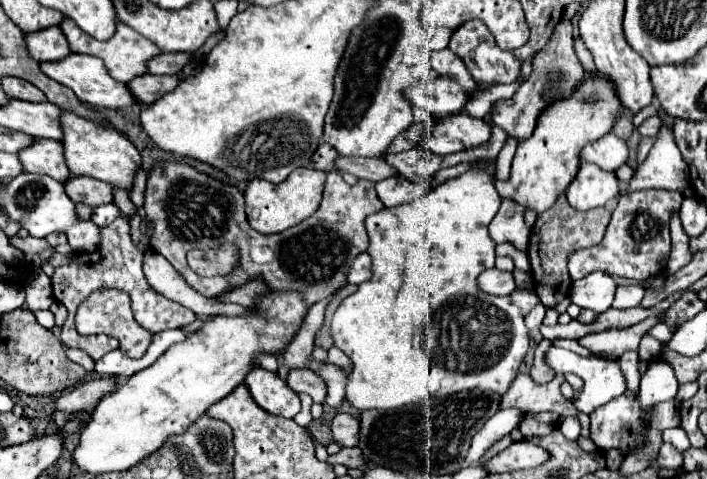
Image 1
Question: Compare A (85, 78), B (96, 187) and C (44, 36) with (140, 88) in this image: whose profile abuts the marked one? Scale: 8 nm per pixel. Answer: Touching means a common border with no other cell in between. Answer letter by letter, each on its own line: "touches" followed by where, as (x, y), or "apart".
A: touches (132, 93)
B: apart
C: apart

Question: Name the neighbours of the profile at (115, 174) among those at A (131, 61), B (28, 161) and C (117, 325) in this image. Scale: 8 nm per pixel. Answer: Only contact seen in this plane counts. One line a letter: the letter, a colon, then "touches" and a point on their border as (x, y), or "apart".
A: apart
B: touches (65, 159)
C: apart

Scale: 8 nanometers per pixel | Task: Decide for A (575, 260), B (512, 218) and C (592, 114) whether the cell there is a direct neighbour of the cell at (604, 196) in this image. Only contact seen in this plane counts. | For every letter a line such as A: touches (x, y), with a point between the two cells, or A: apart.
A: touches (618, 197)
B: apart
C: touches (574, 178)

